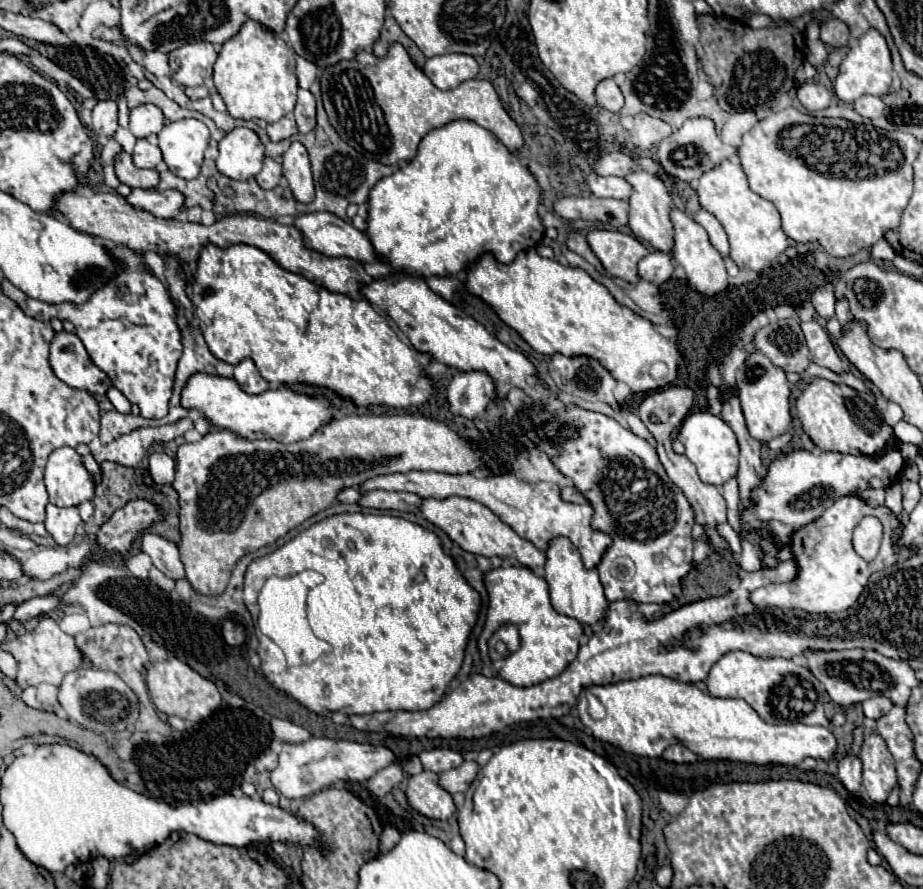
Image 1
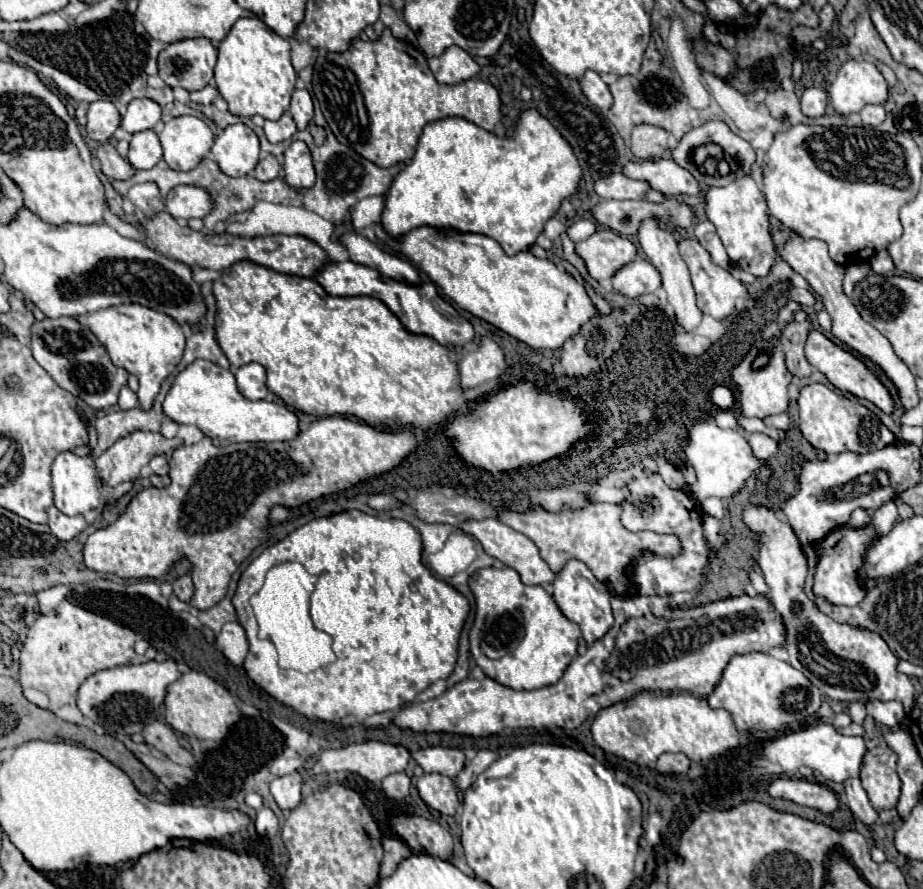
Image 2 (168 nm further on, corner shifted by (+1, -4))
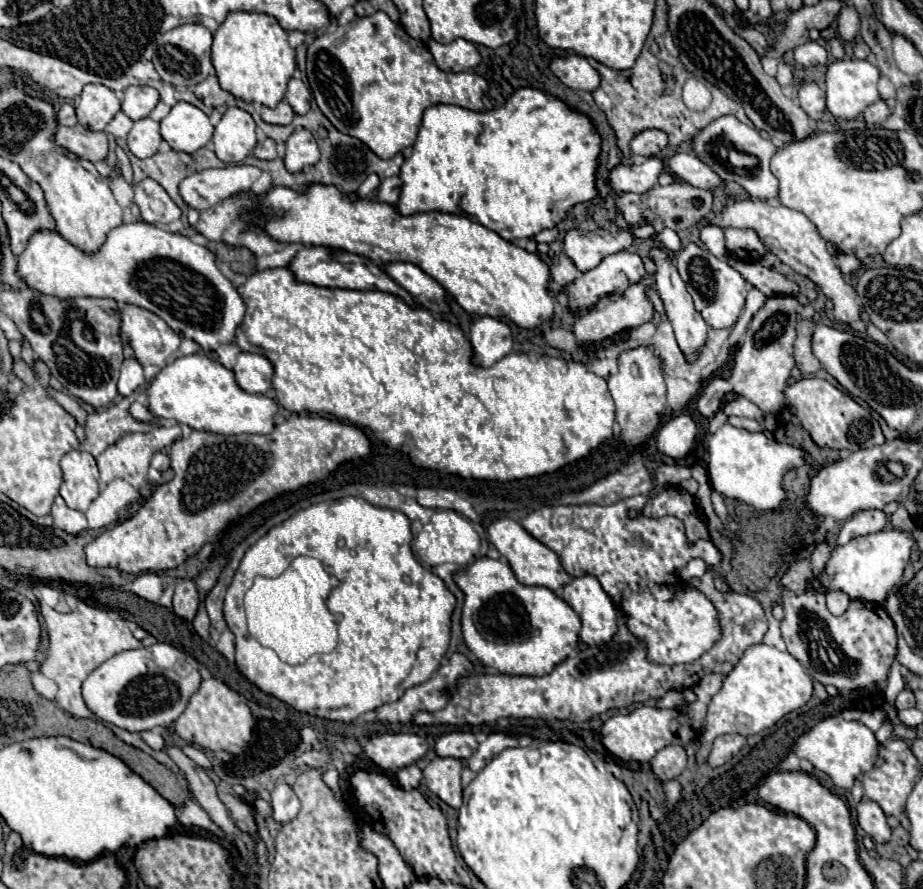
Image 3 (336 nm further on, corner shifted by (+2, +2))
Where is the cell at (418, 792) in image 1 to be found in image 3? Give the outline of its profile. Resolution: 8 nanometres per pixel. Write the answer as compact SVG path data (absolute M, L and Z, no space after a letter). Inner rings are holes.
M434 757L424 773L424 783L426 787L438 795L444 803L450 807L458 809L462 805L462 787L460 787L460 773L462 773L462 763L456 759L442 759Z

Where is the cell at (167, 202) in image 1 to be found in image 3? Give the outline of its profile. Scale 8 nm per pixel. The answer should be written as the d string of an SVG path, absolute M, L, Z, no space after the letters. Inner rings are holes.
M250 165L206 169L194 173L180 183L180 195L184 203L192 209L210 209L230 197L248 193L252 183L262 175L260 169Z

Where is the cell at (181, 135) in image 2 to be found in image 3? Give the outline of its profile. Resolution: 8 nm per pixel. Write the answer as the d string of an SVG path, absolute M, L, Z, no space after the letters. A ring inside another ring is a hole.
M176 103L160 121L160 133L174 151L194 153L212 139L214 125L198 107L190 103Z

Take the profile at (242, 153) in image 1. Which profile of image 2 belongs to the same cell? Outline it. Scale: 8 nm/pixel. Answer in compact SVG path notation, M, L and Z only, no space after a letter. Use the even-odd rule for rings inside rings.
M245 123L227 125L211 151L219 169L231 177L247 175L259 163L259 139Z

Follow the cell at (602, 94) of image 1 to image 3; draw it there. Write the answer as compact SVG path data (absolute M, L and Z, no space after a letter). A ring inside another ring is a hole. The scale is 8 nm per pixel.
M568 55L564 59L554 59L550 63L550 69L570 89L594 93L600 87L598 71L588 63L588 59L580 55Z

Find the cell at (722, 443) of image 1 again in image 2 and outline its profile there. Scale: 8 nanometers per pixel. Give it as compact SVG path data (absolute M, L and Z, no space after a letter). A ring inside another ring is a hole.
M713 419L693 425L683 451L697 473L697 483L689 485L689 495L697 501L703 501L711 495L725 499L739 493L749 479L757 479L767 485L773 477L773 467L765 459L753 455L751 445L741 433L737 433L735 429L721 429Z

